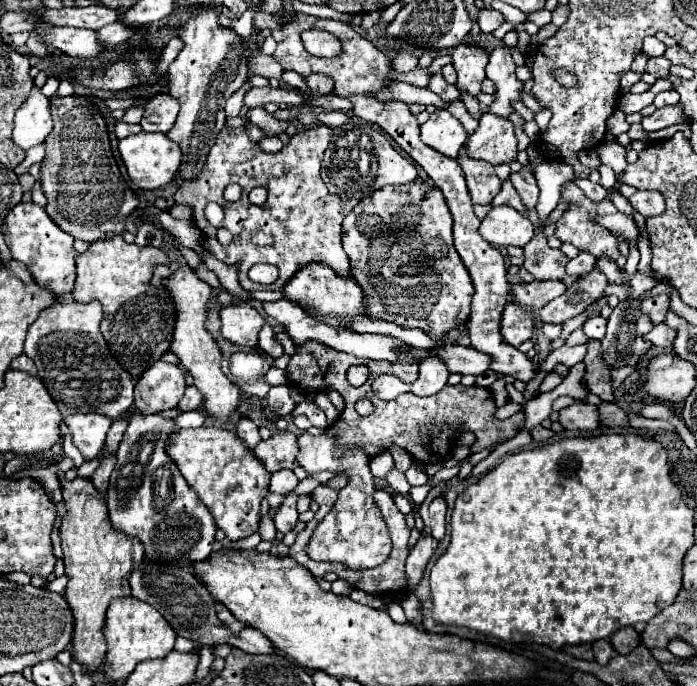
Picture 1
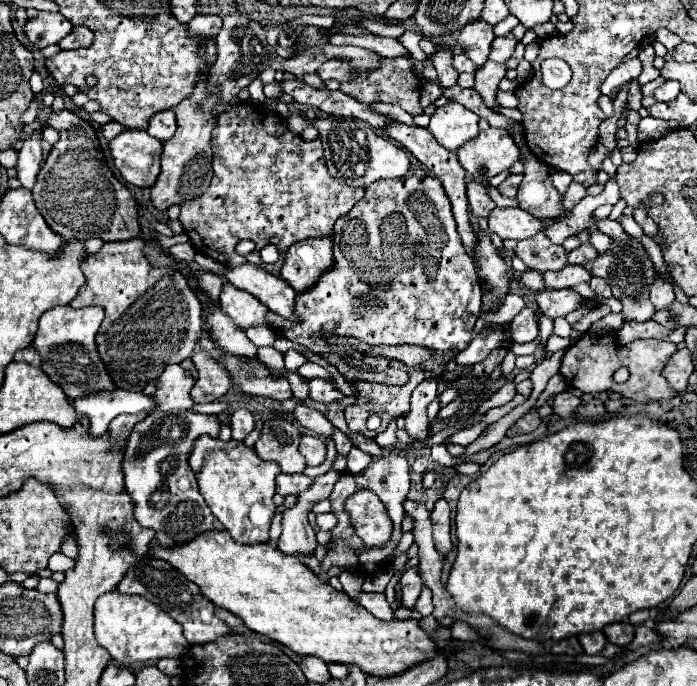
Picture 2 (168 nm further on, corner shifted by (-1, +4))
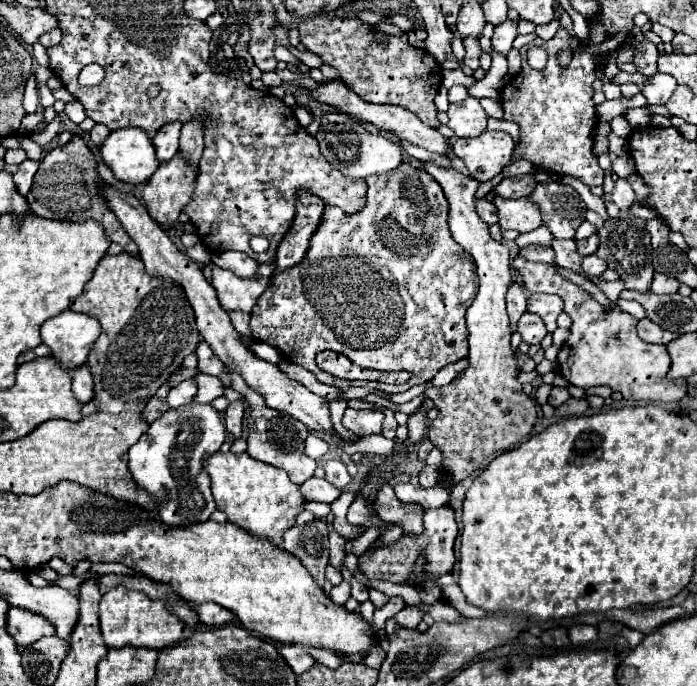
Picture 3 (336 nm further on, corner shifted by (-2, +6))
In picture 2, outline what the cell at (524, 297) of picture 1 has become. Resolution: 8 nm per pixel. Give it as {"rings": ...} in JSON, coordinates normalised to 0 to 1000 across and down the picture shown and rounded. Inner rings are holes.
{"rings":[[[813,385],[811,391],[799,394],[799,397],[782,397],[779,408],[785,414],[788,423],[802,423],[802,420],[819,420],[831,411],[845,411],[848,408],[848,397],[842,397],[839,388],[819,388]]]}

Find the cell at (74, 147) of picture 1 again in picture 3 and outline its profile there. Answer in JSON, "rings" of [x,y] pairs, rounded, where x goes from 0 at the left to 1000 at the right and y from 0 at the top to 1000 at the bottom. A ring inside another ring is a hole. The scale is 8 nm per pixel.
{"rings":[[[106,195],[98,210],[83,213],[63,227],[63,233],[57,236],[57,245],[49,257],[46,277],[37,283],[37,289],[43,294],[46,309],[57,318],[89,321],[89,324],[123,324],[132,318],[146,327],[152,347],[158,353],[172,356],[187,370],[198,370],[195,353],[181,341],[172,321],[166,318],[166,312],[155,300],[149,277],[152,277],[152,271],[146,268],[146,259],[141,257],[138,227],[123,213],[118,198]]]}

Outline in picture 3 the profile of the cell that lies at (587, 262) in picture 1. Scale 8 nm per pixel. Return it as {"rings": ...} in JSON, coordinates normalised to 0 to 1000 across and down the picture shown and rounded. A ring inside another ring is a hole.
{"rings":[[[849,341],[846,347],[826,353],[826,359],[829,359],[829,367],[832,367],[835,373],[852,370],[852,367],[855,367],[855,359],[858,359],[858,341]]]}

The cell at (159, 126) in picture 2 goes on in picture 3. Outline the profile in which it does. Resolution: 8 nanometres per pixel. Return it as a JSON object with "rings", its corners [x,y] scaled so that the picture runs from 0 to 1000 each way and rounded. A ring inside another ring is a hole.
{"rings":[[[244,178],[238,184],[232,184],[227,190],[227,195],[221,198],[221,216],[224,216],[224,224],[227,230],[235,236],[241,230],[247,230],[247,224],[253,224],[255,219],[255,201],[258,201],[258,187],[261,187],[261,178]]]}

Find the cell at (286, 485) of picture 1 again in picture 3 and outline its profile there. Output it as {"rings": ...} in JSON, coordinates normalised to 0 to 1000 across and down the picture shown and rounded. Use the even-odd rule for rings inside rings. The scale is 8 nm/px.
{"rings":[[[442,697],[439,703],[433,703],[428,708],[430,720],[442,729],[451,729],[451,732],[479,732],[485,723],[488,723],[488,714],[473,708],[473,703],[468,703],[465,697]]]}

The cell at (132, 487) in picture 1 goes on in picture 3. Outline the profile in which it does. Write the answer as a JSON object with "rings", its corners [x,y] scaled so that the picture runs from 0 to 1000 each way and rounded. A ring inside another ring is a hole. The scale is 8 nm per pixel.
{"rings":[[[275,589],[238,598],[184,656],[184,685],[192,703],[224,726],[232,764],[275,767],[301,758],[310,732],[298,708],[298,694],[290,688],[290,668],[296,659],[316,656],[321,636],[319,606],[301,589]]]}

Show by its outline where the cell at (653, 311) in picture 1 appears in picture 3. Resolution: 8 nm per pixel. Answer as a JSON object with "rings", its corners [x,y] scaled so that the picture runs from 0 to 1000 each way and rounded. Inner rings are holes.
{"rings":[[[941,397],[935,417],[933,417],[933,426],[938,426],[938,429],[970,429],[973,417],[976,417],[976,411],[970,411],[970,405]]]}

